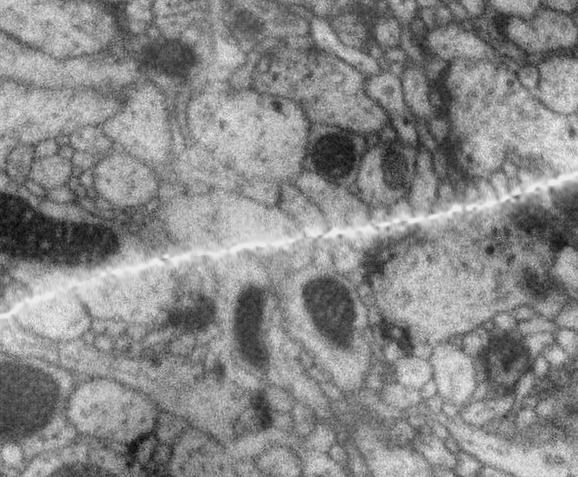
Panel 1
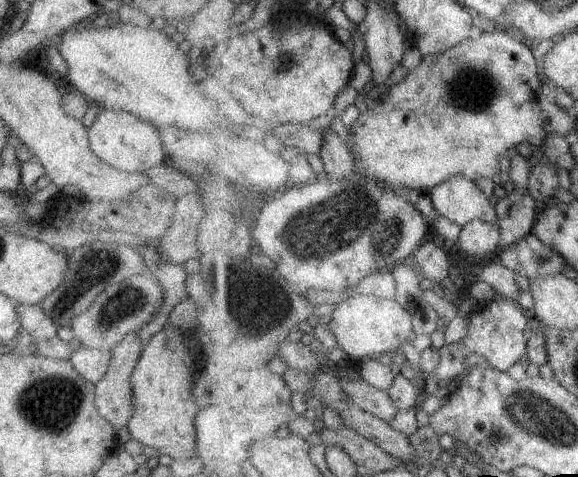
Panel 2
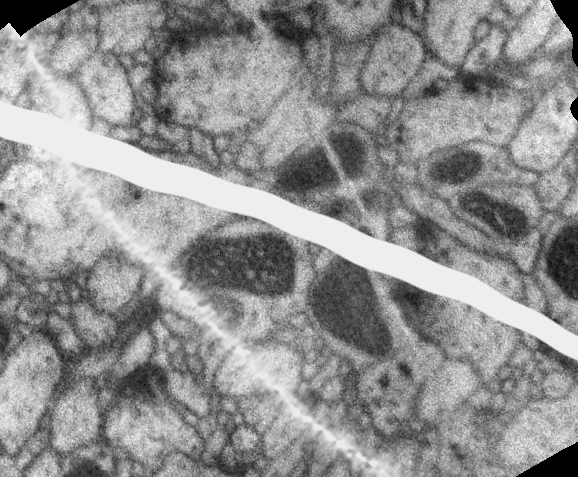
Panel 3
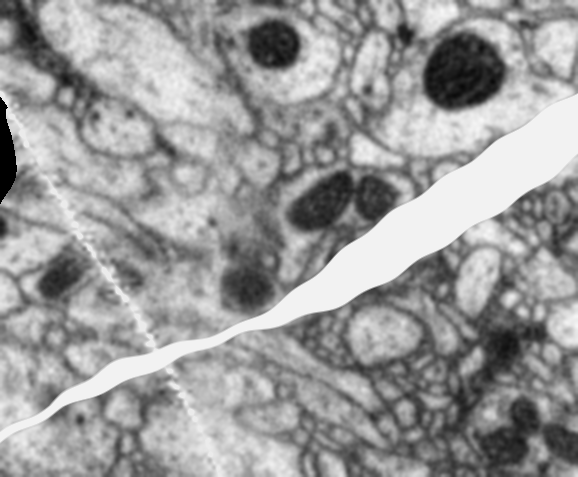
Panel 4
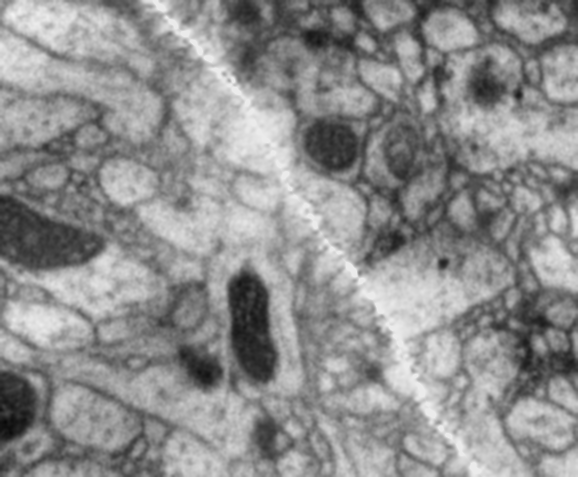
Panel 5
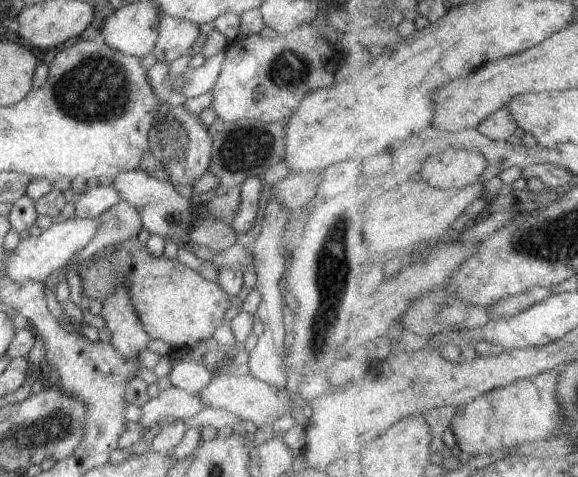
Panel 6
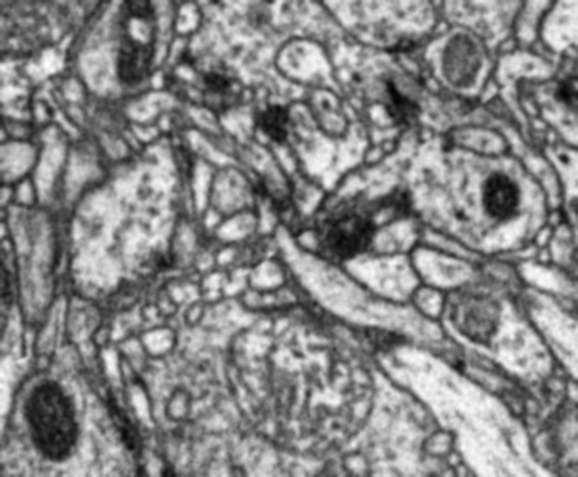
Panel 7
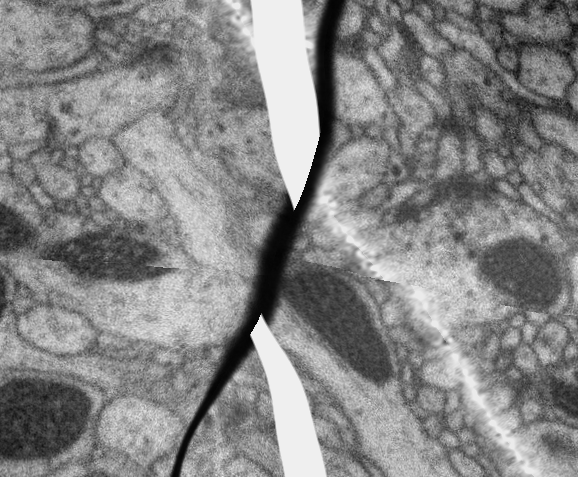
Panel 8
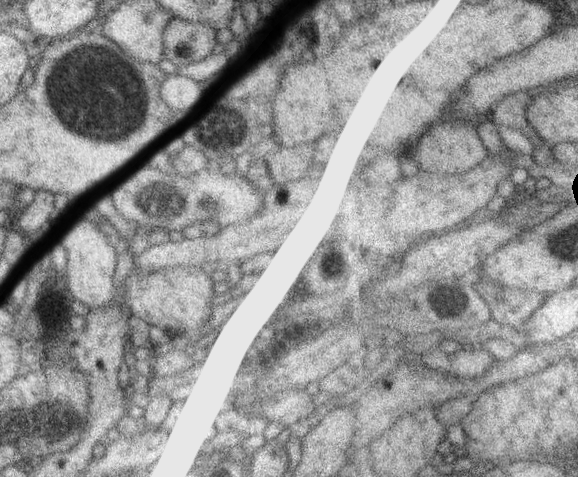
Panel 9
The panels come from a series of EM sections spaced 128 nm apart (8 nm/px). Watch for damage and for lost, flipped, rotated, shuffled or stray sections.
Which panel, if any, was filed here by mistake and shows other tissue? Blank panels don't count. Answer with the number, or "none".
7

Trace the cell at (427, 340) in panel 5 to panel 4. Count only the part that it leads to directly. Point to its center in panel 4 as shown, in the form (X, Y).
(477, 281)

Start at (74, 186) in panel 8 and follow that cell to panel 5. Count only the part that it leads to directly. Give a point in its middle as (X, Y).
(46, 178)

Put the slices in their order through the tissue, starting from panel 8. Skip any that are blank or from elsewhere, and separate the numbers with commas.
8, 1, 5, 6, 9, 4, 2, 3

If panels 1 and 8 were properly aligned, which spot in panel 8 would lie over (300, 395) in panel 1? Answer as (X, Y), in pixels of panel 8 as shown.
(316, 398)

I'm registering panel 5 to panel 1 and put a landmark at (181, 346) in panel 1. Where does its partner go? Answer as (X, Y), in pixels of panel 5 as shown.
(179, 353)

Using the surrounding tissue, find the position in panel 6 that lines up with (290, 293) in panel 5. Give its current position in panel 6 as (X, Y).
(290, 288)

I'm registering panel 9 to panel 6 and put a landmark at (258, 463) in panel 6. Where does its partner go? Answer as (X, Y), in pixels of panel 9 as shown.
(268, 467)

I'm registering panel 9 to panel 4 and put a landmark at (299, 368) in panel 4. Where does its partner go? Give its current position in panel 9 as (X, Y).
(287, 362)

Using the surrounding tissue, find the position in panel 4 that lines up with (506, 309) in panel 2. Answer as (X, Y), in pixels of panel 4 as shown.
(511, 319)

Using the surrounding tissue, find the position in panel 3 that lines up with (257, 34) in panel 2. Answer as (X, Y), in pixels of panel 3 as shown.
(225, 37)

